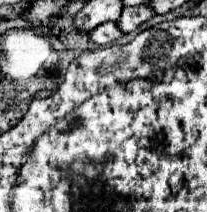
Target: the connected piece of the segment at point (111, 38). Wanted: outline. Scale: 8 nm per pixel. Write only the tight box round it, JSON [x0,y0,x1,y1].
[90,22,124,46]

